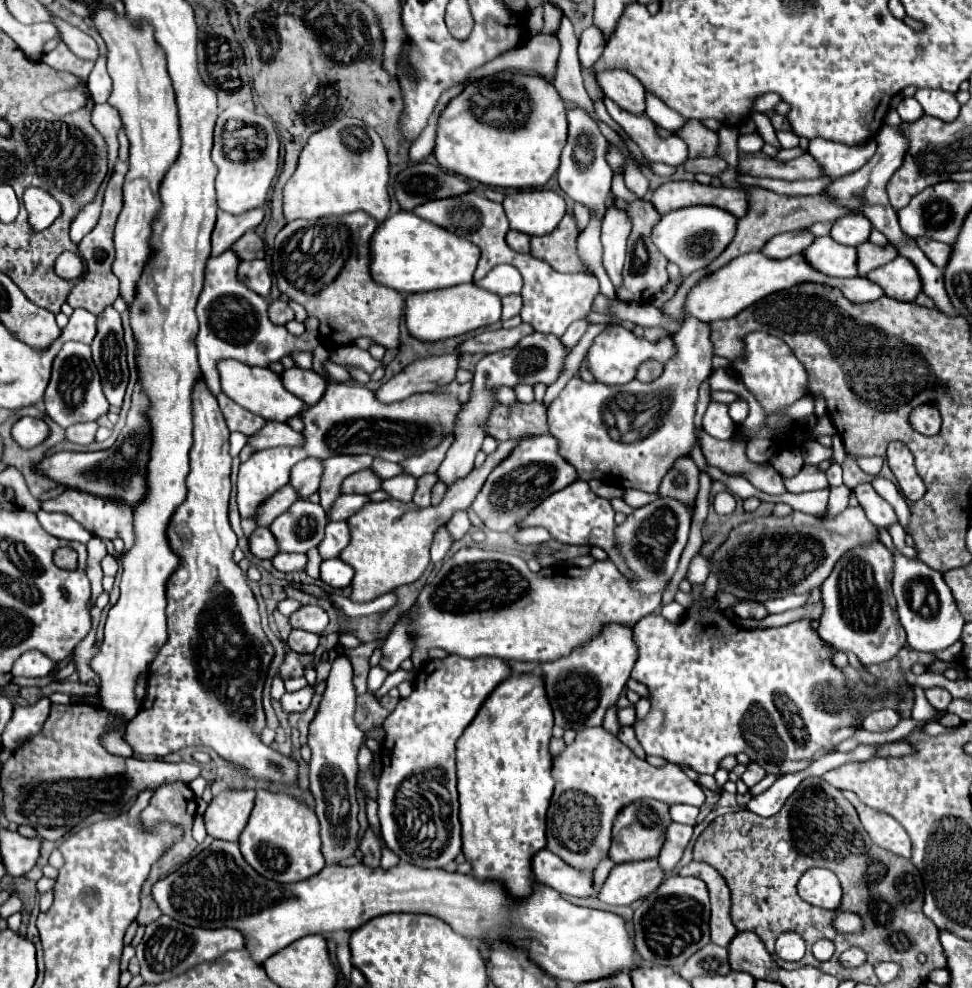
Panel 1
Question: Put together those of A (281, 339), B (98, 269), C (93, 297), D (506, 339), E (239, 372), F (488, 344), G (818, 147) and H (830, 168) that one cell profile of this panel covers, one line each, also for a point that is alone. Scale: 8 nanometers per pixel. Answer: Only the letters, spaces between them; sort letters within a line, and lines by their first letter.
A
B C
D F
E
G H

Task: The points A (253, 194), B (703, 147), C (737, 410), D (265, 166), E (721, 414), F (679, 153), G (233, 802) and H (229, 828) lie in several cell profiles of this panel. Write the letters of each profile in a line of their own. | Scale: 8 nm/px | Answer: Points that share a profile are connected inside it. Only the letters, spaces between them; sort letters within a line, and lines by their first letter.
A D
B
C
E
F
G H

